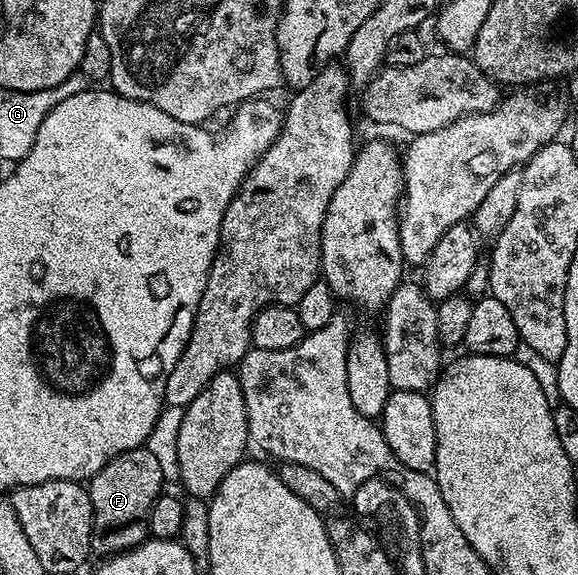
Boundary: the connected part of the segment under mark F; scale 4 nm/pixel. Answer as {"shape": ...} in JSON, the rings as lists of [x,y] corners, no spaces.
{"shape":[[[147,445],[139,446],[133,450],[127,450],[122,452],[118,456],[114,456],[109,460],[99,472],[93,478],[87,479],[86,489],[90,496],[90,504],[92,505],[92,548],[97,555],[100,556],[111,556],[114,554],[120,554],[123,550],[132,550],[136,546],[139,546],[141,542],[145,541],[149,537],[148,533],[148,513],[150,508],[154,504],[154,500],[159,496],[160,493],[165,489],[166,483],[162,476],[162,464],[158,464],[158,459],[154,456],[154,452],[150,452]]]}

